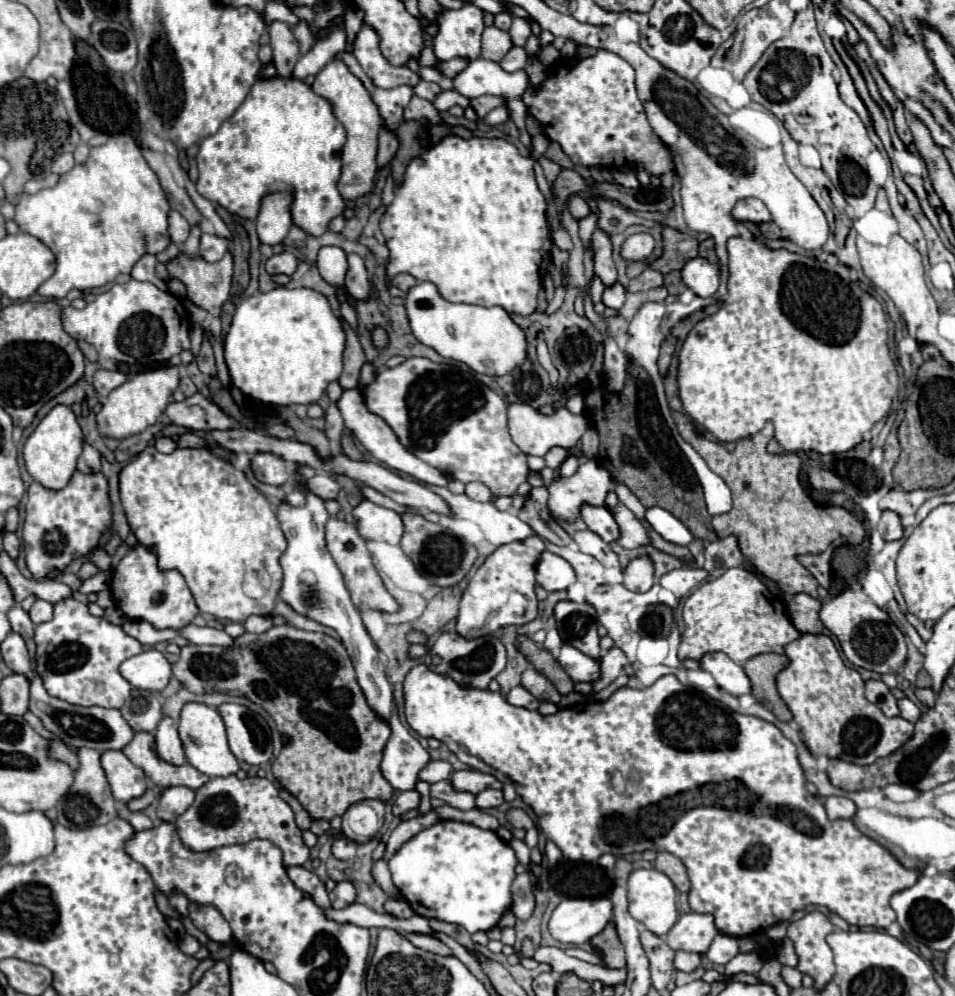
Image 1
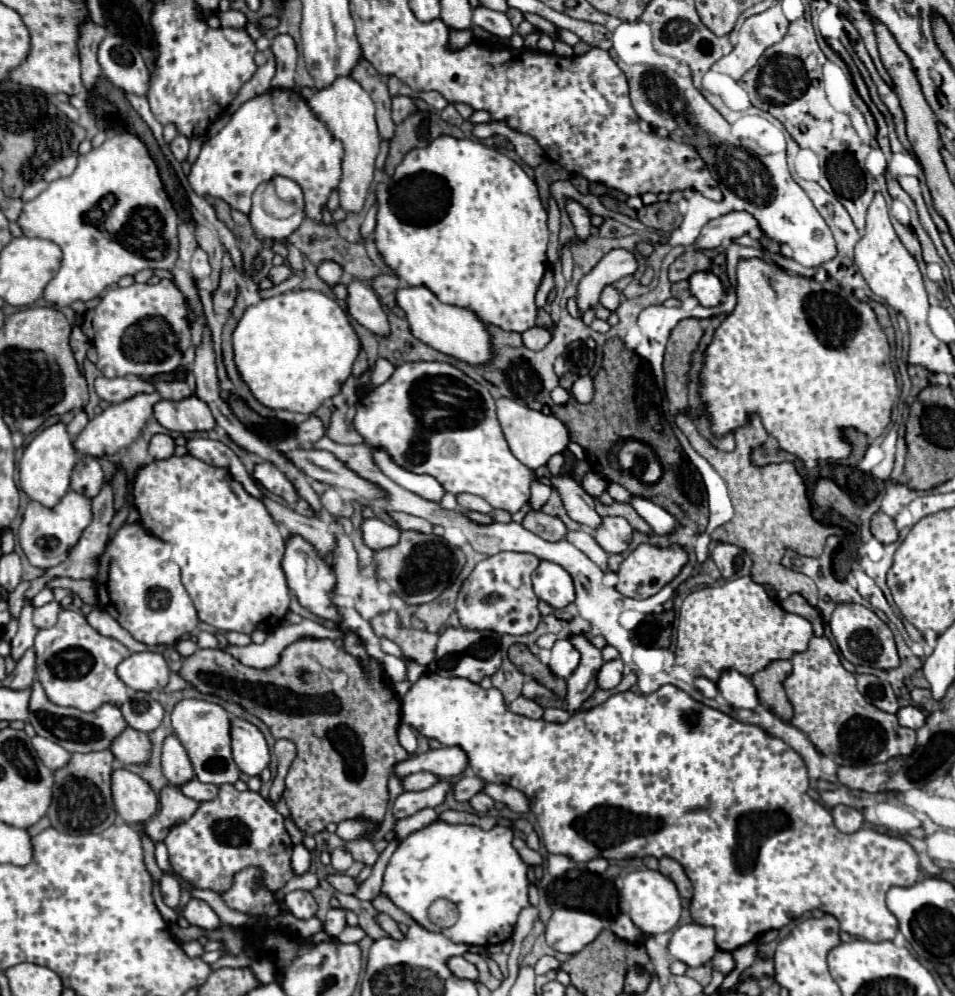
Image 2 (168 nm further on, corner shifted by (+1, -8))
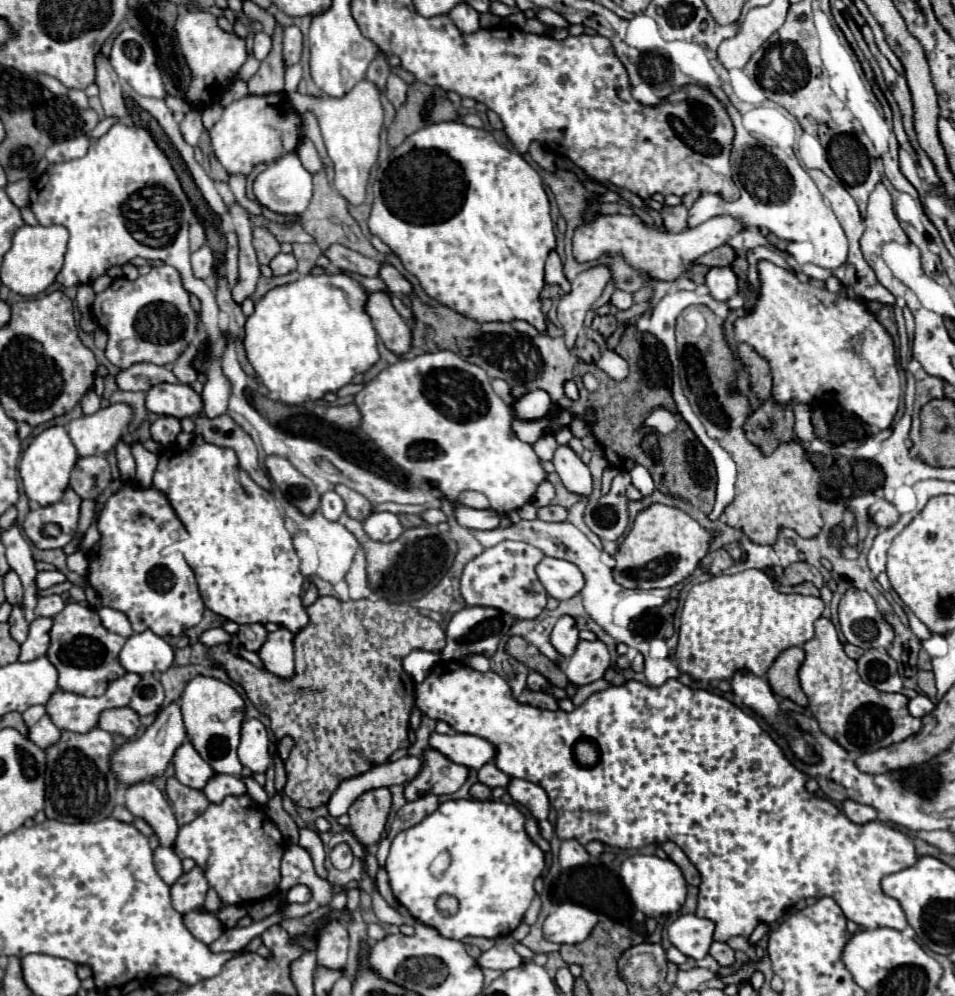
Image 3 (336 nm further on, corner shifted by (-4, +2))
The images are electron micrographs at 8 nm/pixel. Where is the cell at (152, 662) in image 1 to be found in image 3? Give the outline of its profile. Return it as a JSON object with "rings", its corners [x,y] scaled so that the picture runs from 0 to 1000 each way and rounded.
{"rings":[[[158,633],[137,637],[125,655],[125,665],[133,675],[173,675],[181,667],[181,651]]]}

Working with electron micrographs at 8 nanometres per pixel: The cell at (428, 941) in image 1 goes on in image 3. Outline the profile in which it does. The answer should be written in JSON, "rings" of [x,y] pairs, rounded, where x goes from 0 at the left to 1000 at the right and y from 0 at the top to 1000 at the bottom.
{"rings":[[[525,940],[518,944],[518,950],[504,958],[499,964],[504,972],[518,972],[518,974],[535,974],[548,968],[548,962],[537,954],[537,940]]]}

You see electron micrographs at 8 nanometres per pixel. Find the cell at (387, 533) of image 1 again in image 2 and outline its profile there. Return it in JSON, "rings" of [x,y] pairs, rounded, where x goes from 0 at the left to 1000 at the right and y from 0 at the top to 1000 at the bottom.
{"rings":[[[383,520],[377,528],[377,534],[379,534],[381,546],[390,552],[408,550],[408,548],[417,546],[417,542],[419,542],[419,532],[396,520]]]}

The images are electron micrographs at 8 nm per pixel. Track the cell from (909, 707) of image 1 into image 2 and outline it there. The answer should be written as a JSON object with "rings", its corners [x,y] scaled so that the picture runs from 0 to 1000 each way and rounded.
{"rings":[[[959,709],[942,711],[942,713],[938,715],[938,719],[940,719],[940,725],[942,725],[945,729],[955,731],[955,733],[961,733],[961,731],[968,727],[968,723],[970,723],[968,715],[965,715],[963,711],[959,711]]]}

